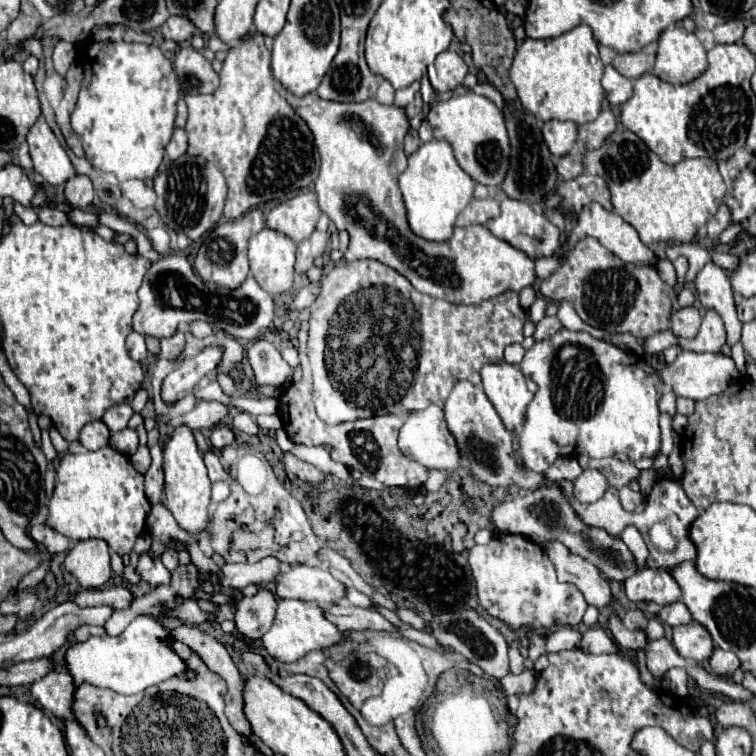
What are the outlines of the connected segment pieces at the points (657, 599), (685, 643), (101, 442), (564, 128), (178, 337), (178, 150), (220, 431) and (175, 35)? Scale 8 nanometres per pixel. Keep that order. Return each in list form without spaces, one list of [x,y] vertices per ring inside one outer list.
[[[645,568],[625,582],[627,598],[633,602],[655,602],[659,606],[675,604],[681,598],[681,588],[667,570]]]
[[[691,622],[687,626],[675,626],[673,646],[683,658],[691,658],[697,662],[707,660],[713,652],[713,640],[699,622]]]
[[[97,420],[93,424],[85,424],[85,428],[79,432],[77,440],[85,450],[99,450],[109,444],[109,428]]]
[[[549,120],[543,124],[543,138],[553,156],[565,156],[571,152],[573,144],[577,140],[577,124]]]
[[[177,332],[175,336],[161,340],[161,354],[159,356],[165,356],[167,360],[177,360],[177,356],[181,356],[183,348],[185,348],[185,334]]]
[[[177,128],[177,130],[173,132],[169,144],[165,146],[165,154],[167,154],[171,160],[177,160],[179,156],[185,154],[185,150],[187,150],[187,134],[185,134],[181,128]]]
[[[217,424],[217,426],[213,426],[213,430],[211,430],[211,436],[209,436],[209,440],[211,440],[211,446],[215,448],[215,450],[223,450],[225,446],[229,446],[229,444],[233,444],[235,442],[235,432],[229,428],[229,426],[225,426],[225,424]]]
[[[169,16],[169,20],[161,26],[161,32],[167,40],[175,40],[175,42],[183,42],[183,40],[189,40],[197,28],[195,24],[185,18],[185,16]]]

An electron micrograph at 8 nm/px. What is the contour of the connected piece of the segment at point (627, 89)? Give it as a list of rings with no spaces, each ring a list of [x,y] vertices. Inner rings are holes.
[[[605,66],[603,90],[605,90],[607,100],[613,106],[619,106],[619,104],[623,104],[625,100],[631,98],[631,94],[633,94],[633,80],[621,76],[613,66]]]

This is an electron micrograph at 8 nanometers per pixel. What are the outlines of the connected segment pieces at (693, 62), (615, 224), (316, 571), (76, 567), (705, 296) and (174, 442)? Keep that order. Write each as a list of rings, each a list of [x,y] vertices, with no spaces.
[[[681,26],[667,28],[659,38],[655,76],[669,84],[687,84],[707,68],[707,52],[693,32]]]
[[[587,204],[579,216],[571,234],[571,242],[579,242],[587,236],[597,238],[615,256],[631,264],[651,264],[657,256],[639,240],[637,230],[627,224],[619,214],[607,212],[601,204]]]
[[[297,564],[291,566],[277,582],[277,596],[329,606],[345,598],[345,586],[323,568]]]
[[[91,538],[77,542],[69,550],[63,566],[77,578],[81,588],[99,588],[111,578],[109,548],[105,540]]]
[[[707,262],[697,278],[695,278],[695,290],[697,298],[705,308],[713,308],[719,312],[719,316],[725,322],[727,330],[727,344],[733,346],[735,342],[741,340],[741,322],[737,318],[735,310],[735,298],[733,298],[733,288],[727,272],[719,268],[713,262]]]
[[[179,426],[171,432],[165,452],[163,452],[163,472],[165,472],[165,496],[167,510],[173,514],[177,524],[189,534],[199,534],[207,528],[209,516],[207,508],[211,502],[211,480],[207,476],[207,468],[203,464],[201,450],[193,438],[193,432],[185,426]]]

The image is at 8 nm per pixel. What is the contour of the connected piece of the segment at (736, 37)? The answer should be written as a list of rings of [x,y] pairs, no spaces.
[[[727,20],[727,22],[723,22],[723,24],[713,28],[717,44],[735,44],[735,42],[741,42],[743,32],[745,32],[745,26],[743,26],[741,20]]]

